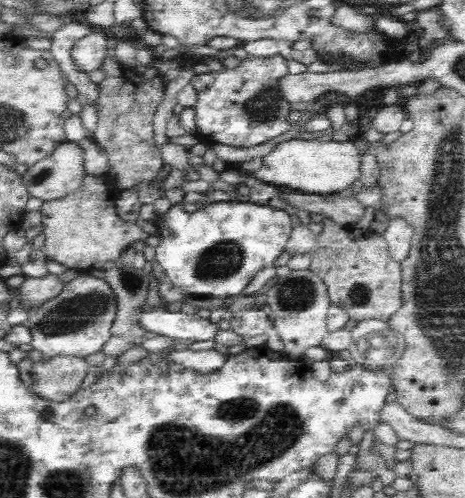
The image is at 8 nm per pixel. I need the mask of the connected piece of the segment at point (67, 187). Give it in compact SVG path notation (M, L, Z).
M66 141L50 156L29 166L17 177L19 183L25 186L29 198L38 198L47 204L75 191L84 174L80 148Z

